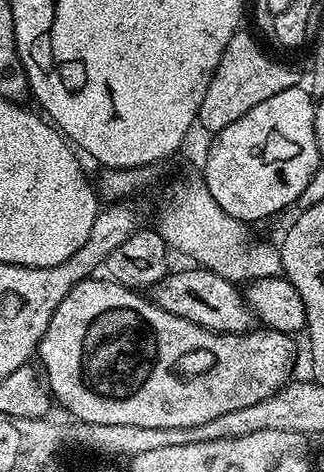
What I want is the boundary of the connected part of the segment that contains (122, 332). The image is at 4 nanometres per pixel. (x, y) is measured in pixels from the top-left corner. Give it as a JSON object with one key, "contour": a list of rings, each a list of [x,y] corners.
{"contour":[[[92,276],[75,285],[57,304],[49,326],[45,328],[45,334],[39,341],[37,362],[39,360],[47,369],[45,385],[54,401],[58,405],[60,402],[71,413],[68,415],[72,419],[89,424],[137,424],[141,428],[193,428],[197,424],[209,424],[209,420],[214,420],[216,416],[225,416],[225,412],[237,412],[237,408],[249,408],[249,404],[258,404],[287,385],[292,377],[291,369],[295,366],[295,341],[292,335],[266,328],[252,328],[245,334],[219,334],[215,330],[206,330],[189,320],[181,320],[181,316],[173,316],[173,312],[165,312],[142,293],[106,277]]]}

